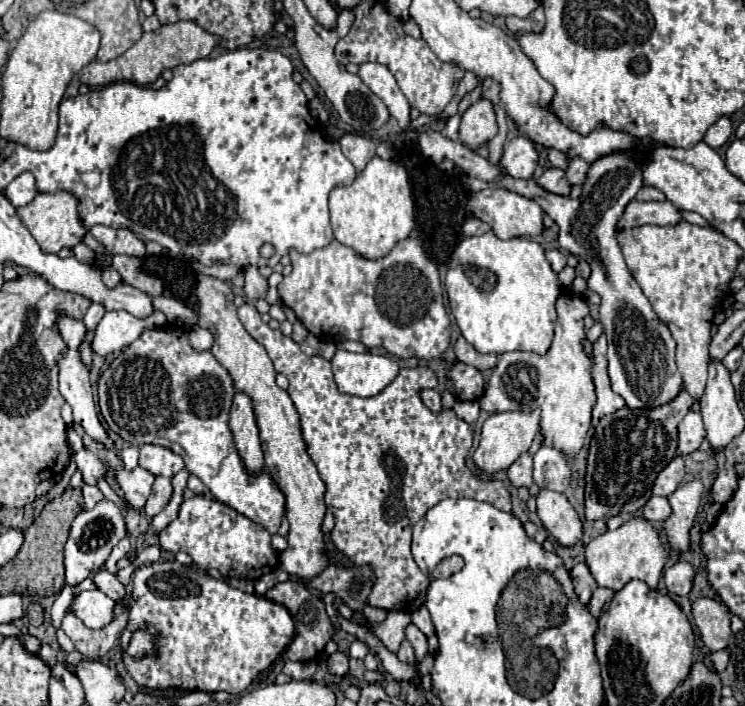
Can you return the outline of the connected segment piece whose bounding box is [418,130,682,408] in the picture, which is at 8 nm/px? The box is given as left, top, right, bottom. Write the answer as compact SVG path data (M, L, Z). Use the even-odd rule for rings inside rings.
M420 132L418 144L422 154L432 162L440 162L446 156L474 178L504 186L530 200L536 200L542 210L560 226L560 246L580 260L586 260L592 268L588 288L592 292L598 292L602 298L600 324L604 326L604 334L608 340L608 376L612 382L612 390L624 398L628 408L656 408L670 402L682 390L682 376L674 362L676 344L670 336L670 330L658 320L648 298L628 272L622 250L616 242L618 220L622 218L628 202L634 200L636 192L644 186L642 174L646 164L650 162L648 150L658 146L654 140L640 142L634 150L612 152L598 158L588 170L586 182L582 184L582 196L578 200L546 192L538 188L534 180L510 180L510 176L500 174L498 166L492 166L486 158L478 156L460 142L444 138L440 132Z

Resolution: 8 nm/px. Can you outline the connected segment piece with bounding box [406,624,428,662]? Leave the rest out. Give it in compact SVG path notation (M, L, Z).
M410 624L410 626L406 628L406 638L410 640L410 644L412 644L414 652L416 652L416 660L422 662L424 656L428 654L428 640L426 640L426 636L424 636L414 624Z

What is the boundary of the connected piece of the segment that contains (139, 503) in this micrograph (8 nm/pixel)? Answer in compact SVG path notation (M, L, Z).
M118 468L112 472L114 480L118 482L118 486L124 492L124 498L130 502L132 508L140 510L146 504L146 498L150 494L152 482L154 482L154 474L150 474L144 468L134 468L134 470L126 470L126 468Z

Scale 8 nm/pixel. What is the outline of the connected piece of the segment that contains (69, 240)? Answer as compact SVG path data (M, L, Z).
M54 192L54 194L38 194L28 206L22 206L16 210L18 216L22 216L22 222L30 230L30 234L36 238L40 248L50 254L58 254L62 248L74 248L80 244L86 236L86 226L80 220L78 214L78 198L70 192Z

